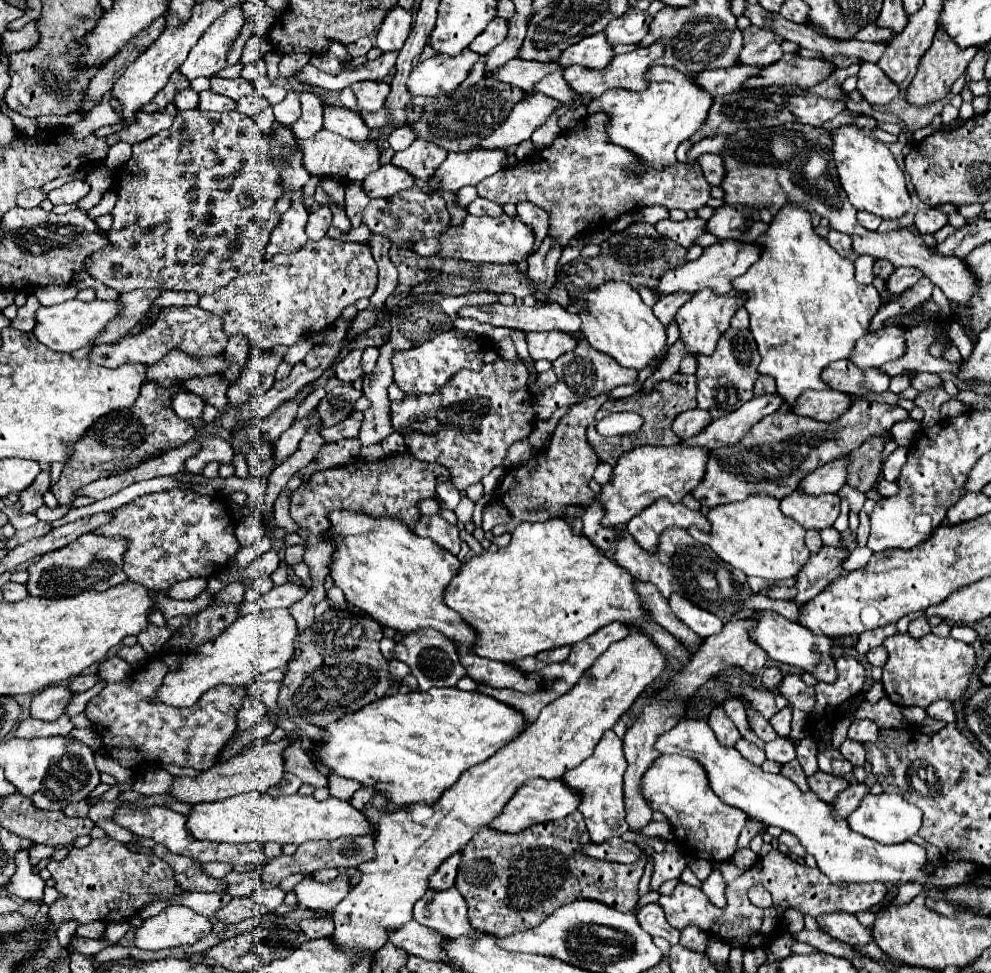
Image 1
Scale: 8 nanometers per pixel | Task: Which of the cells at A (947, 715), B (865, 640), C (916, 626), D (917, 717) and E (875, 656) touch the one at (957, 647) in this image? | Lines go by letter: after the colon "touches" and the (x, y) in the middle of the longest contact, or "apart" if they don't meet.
A: touches (938, 700)
B: touches (888, 636)
C: touches (915, 637)
D: touches (914, 705)
E: touches (886, 653)

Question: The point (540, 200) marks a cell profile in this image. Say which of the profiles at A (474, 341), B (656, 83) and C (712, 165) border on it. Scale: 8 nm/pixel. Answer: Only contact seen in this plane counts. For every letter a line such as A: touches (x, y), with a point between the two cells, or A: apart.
A: apart
B: touches (626, 150)
C: touches (703, 174)

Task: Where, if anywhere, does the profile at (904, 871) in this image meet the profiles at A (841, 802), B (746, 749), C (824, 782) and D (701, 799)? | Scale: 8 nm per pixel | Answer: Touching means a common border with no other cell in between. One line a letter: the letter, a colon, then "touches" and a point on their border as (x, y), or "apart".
A: touches (834, 814)
B: touches (745, 757)
C: touches (818, 798)
D: touches (708, 781)

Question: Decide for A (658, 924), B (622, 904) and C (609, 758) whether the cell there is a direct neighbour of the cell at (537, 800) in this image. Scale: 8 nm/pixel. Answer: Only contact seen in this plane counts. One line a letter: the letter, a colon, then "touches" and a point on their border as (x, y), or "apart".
A: apart
B: touches (531, 826)
C: touches (571, 790)

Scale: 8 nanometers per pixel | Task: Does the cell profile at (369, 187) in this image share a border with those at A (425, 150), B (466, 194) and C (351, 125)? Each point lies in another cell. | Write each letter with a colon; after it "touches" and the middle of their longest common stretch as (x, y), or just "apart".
A: touches (403, 170)
B: apart
C: apart

